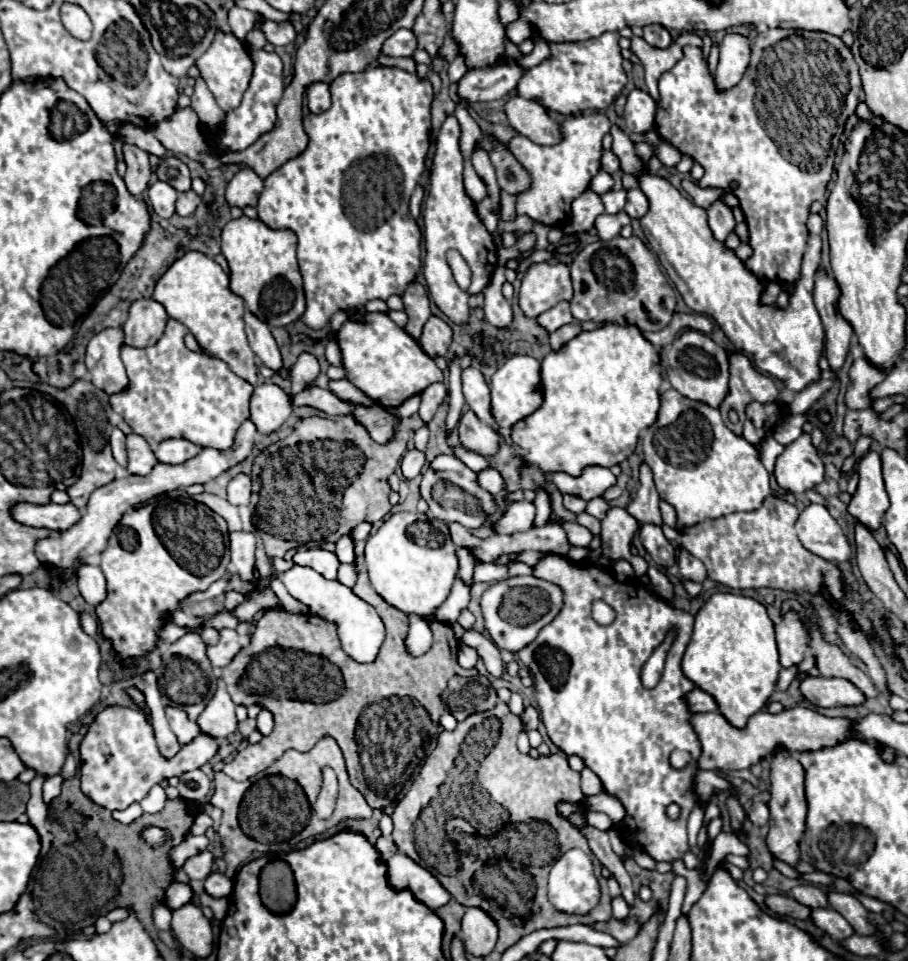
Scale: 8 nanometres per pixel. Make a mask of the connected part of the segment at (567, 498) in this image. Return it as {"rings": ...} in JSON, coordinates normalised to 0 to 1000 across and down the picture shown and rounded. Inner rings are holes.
{"rings":[[[619,514],[619,522],[621,522],[621,529],[628,531],[628,533],[632,533],[632,535],[643,533],[643,529],[645,529],[645,520],[628,516],[628,514]]]}

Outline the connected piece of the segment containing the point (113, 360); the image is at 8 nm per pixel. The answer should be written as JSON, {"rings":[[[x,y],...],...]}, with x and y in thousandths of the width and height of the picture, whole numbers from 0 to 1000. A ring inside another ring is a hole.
{"rings":[[[117,341],[117,343],[108,345],[95,360],[95,383],[99,387],[99,395],[104,398],[106,404],[110,404],[110,406],[115,406],[119,410],[134,408],[141,402],[141,391],[139,391],[137,379],[132,375],[134,358],[137,358],[134,341]]]}

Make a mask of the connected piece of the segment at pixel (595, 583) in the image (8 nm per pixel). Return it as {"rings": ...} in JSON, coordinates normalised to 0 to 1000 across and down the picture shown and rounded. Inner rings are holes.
{"rings":[[[601,579],[588,591],[590,601],[606,604],[621,614],[621,633],[617,639],[595,656],[588,668],[570,678],[570,685],[584,695],[588,701],[588,718],[590,730],[595,737],[595,747],[604,760],[606,770],[621,783],[634,785],[643,791],[645,799],[650,799],[663,814],[667,826],[681,830],[689,843],[689,849],[683,857],[676,857],[685,870],[685,874],[694,880],[707,882],[720,897],[742,897],[758,887],[758,866],[756,855],[767,839],[764,832],[764,807],[769,803],[771,789],[771,770],[760,753],[760,741],[753,730],[753,722],[764,716],[764,712],[751,701],[749,689],[753,676],[762,662],[764,641],[758,637],[744,635],[716,614],[703,606],[681,606],[672,593],[665,591],[645,591],[641,587],[626,585],[617,579]],[[689,616],[709,616],[707,620],[689,620]],[[654,624],[665,624],[678,637],[678,645],[670,651],[661,651],[654,647],[650,633]],[[742,656],[742,668],[733,683],[733,693],[729,706],[722,716],[711,718],[705,710],[705,697],[709,689],[716,685],[720,674],[725,674],[733,660]],[[740,780],[758,780],[762,785],[760,795],[753,801],[742,801],[736,793]],[[736,837],[749,839],[749,849],[740,853],[733,847]]]}

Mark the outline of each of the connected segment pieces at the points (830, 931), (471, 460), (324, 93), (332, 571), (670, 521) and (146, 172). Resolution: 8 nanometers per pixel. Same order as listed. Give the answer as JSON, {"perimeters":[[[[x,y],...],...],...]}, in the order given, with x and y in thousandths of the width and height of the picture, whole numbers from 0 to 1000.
{"perimeters":[[[[896,945],[892,949],[892,957],[894,957],[894,961],[899,966],[903,966],[916,978],[923,978],[923,980],[941,972],[938,964],[921,947],[916,947],[916,945]]],[[[496,464],[496,468],[498,468],[498,472],[502,475],[502,477],[507,477],[518,489],[522,489],[522,491],[529,491],[529,489],[535,489],[535,487],[540,487],[540,481],[533,477],[533,475],[526,475],[526,472],[522,472],[522,470],[518,470],[518,468],[511,468],[511,466],[507,466],[507,464]]],[[[357,85],[344,87],[337,96],[337,102],[339,102],[339,112],[344,119],[352,119],[352,117],[361,114],[361,110],[363,110],[361,87],[357,87]]],[[[330,570],[324,576],[322,585],[328,589],[341,589],[350,597],[355,597],[359,604],[370,604],[370,593],[374,589],[370,576],[355,570]]],[[[728,520],[726,529],[731,545],[736,545],[738,549],[742,549],[742,547],[744,547],[744,531],[742,531],[742,527],[740,527],[740,524],[736,524],[736,522],[731,522],[731,520]]],[[[137,150],[137,169],[139,169],[139,181],[137,181],[137,191],[145,204],[156,204],[159,198],[163,196],[165,187],[165,169],[163,169],[163,158]]]]}

